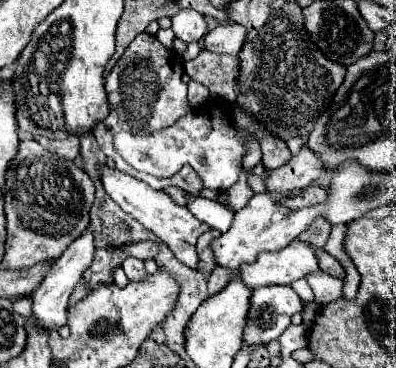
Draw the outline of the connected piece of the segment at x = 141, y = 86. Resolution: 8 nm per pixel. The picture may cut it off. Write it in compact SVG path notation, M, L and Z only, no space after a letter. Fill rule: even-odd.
M146 32L138 34L132 40L132 44L126 48L124 56L120 56L120 60L116 62L112 72L106 76L106 94L108 94L110 114L96 124L96 130L92 134L94 134L96 142L100 144L102 152L116 162L118 170L146 182L148 186L152 186L156 190L164 190L166 186L178 186L192 196L200 196L204 190L204 184L192 166L184 166L172 178L158 178L152 174L134 170L128 162L122 160L122 156L114 148L114 132L128 130L128 132L148 136L152 132L158 132L162 128L176 124L184 114L188 114L190 104L186 98L186 84L182 82L182 74L184 74L182 62L184 62L182 56L176 54L174 50L166 48L156 36L150 36ZM148 110L150 110L150 120L148 120Z

